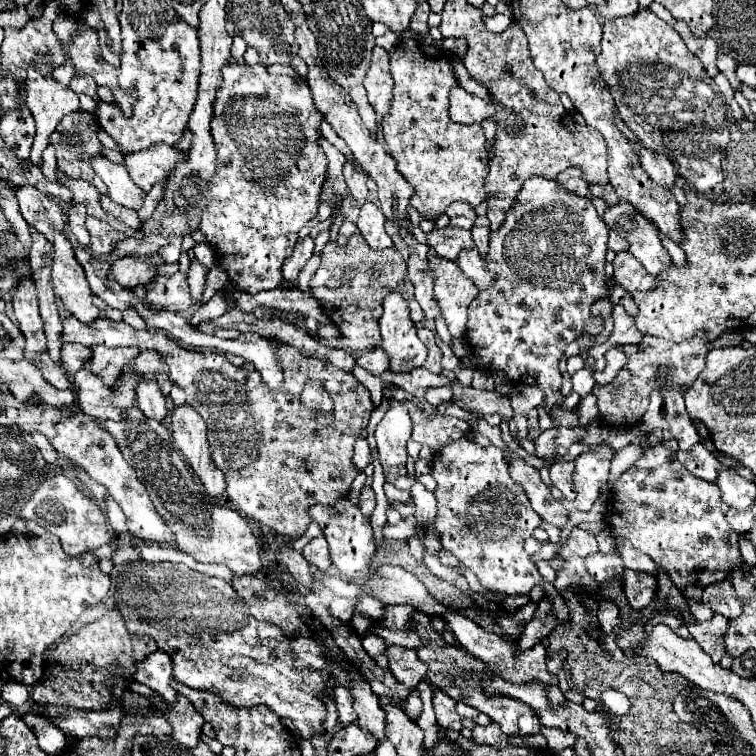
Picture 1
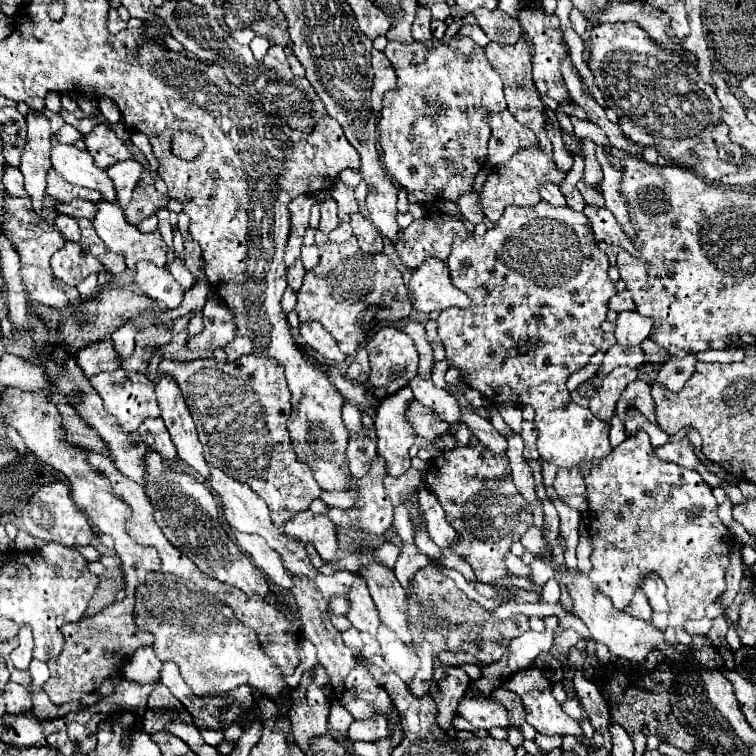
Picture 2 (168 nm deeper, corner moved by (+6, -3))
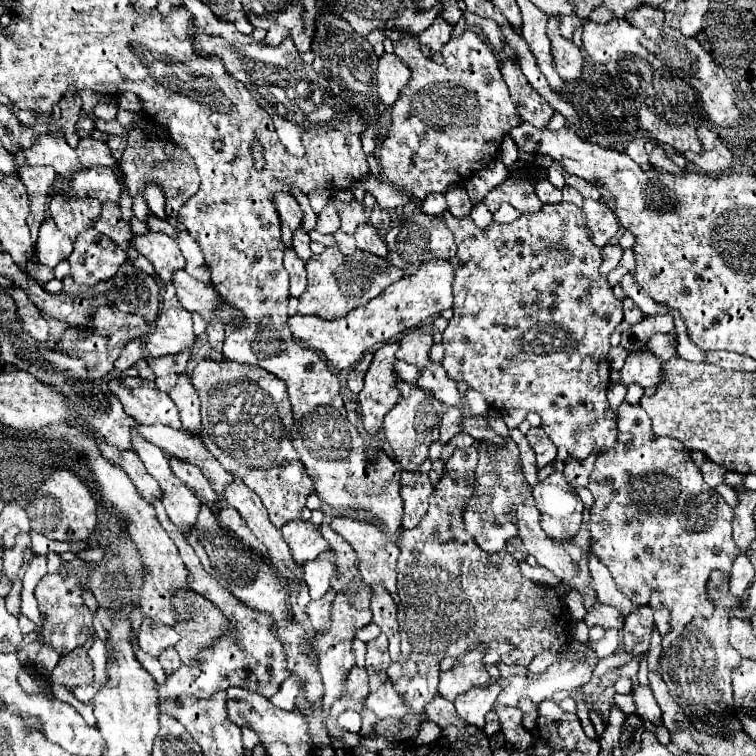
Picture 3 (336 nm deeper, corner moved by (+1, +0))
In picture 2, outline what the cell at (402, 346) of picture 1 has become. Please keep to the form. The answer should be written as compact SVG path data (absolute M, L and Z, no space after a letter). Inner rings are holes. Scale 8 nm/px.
M384 325L374 331L374 335L366 343L366 349L370 353L370 363L372 363L370 379L366 381L366 385L374 389L374 393L368 395L370 403L376 399L382 399L386 395L392 395L394 391L406 387L416 377L416 371L418 371L416 345L404 331L392 327L392 325Z

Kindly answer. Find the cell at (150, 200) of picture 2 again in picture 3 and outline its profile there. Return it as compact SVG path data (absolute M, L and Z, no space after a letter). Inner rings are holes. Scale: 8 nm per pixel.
M131 130L127 136L127 150L123 152L123 158L121 158L121 170L125 174L125 184L131 196L141 194L145 184L159 182L167 196L167 212L169 216L175 216L175 212L185 204L185 200L189 200L199 190L201 178L197 174L197 166L193 158L189 158L189 152L185 148L175 144L173 156L167 156L163 148L165 148L163 140L159 140L155 134L145 130Z

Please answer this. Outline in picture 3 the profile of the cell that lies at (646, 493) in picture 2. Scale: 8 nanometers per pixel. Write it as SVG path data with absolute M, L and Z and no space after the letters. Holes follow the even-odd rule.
M623 402L617 412L617 446L599 454L589 476L589 490L595 498L589 510L591 552L609 568L617 588L637 606L649 604L653 590L663 594L663 604L669 608L671 630L663 637L663 656L673 640L685 630L685 624L697 616L713 614L713 604L707 600L709 574L719 568L725 574L731 570L739 548L731 536L731 506L709 488L695 466L689 450L675 438L659 438L651 430L649 416L641 406Z

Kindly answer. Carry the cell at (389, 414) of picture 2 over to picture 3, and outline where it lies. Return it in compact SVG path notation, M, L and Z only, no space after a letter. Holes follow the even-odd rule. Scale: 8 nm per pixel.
M399 382L397 390L401 392L399 404L385 416L383 422L383 436L387 438L389 446L393 448L397 462L403 470L417 470L429 456L429 446L439 438L439 424L445 412L445 404L425 394L417 384Z

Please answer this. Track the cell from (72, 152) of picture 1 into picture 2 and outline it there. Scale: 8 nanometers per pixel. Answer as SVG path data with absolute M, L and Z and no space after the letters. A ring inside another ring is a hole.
M54 169L48 171L48 187L46 193L56 199L56 201L70 201L72 197L82 197L88 201L98 201L102 195L94 189L84 189L84 187L76 187L76 185L68 185L68 181L64 181Z

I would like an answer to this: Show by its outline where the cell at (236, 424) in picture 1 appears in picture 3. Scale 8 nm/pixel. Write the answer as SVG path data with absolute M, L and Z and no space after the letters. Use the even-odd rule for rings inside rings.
M213 360L199 362L191 382L201 398L201 440L205 448L229 474L239 476L263 500L275 528L299 518L313 492L313 482L291 444L293 414L285 382L257 366L229 360L219 364Z

